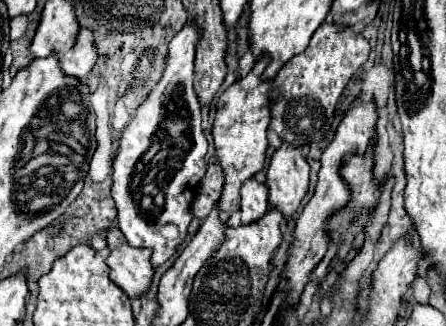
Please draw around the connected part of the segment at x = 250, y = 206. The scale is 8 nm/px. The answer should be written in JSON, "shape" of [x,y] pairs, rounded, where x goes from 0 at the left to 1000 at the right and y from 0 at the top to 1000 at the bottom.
{"shape":[[[561,549],[543,567],[543,617],[538,617],[538,647],[543,647],[543,684],[570,684],[601,647],[601,580],[592,561],[578,561],[574,549]]]}

